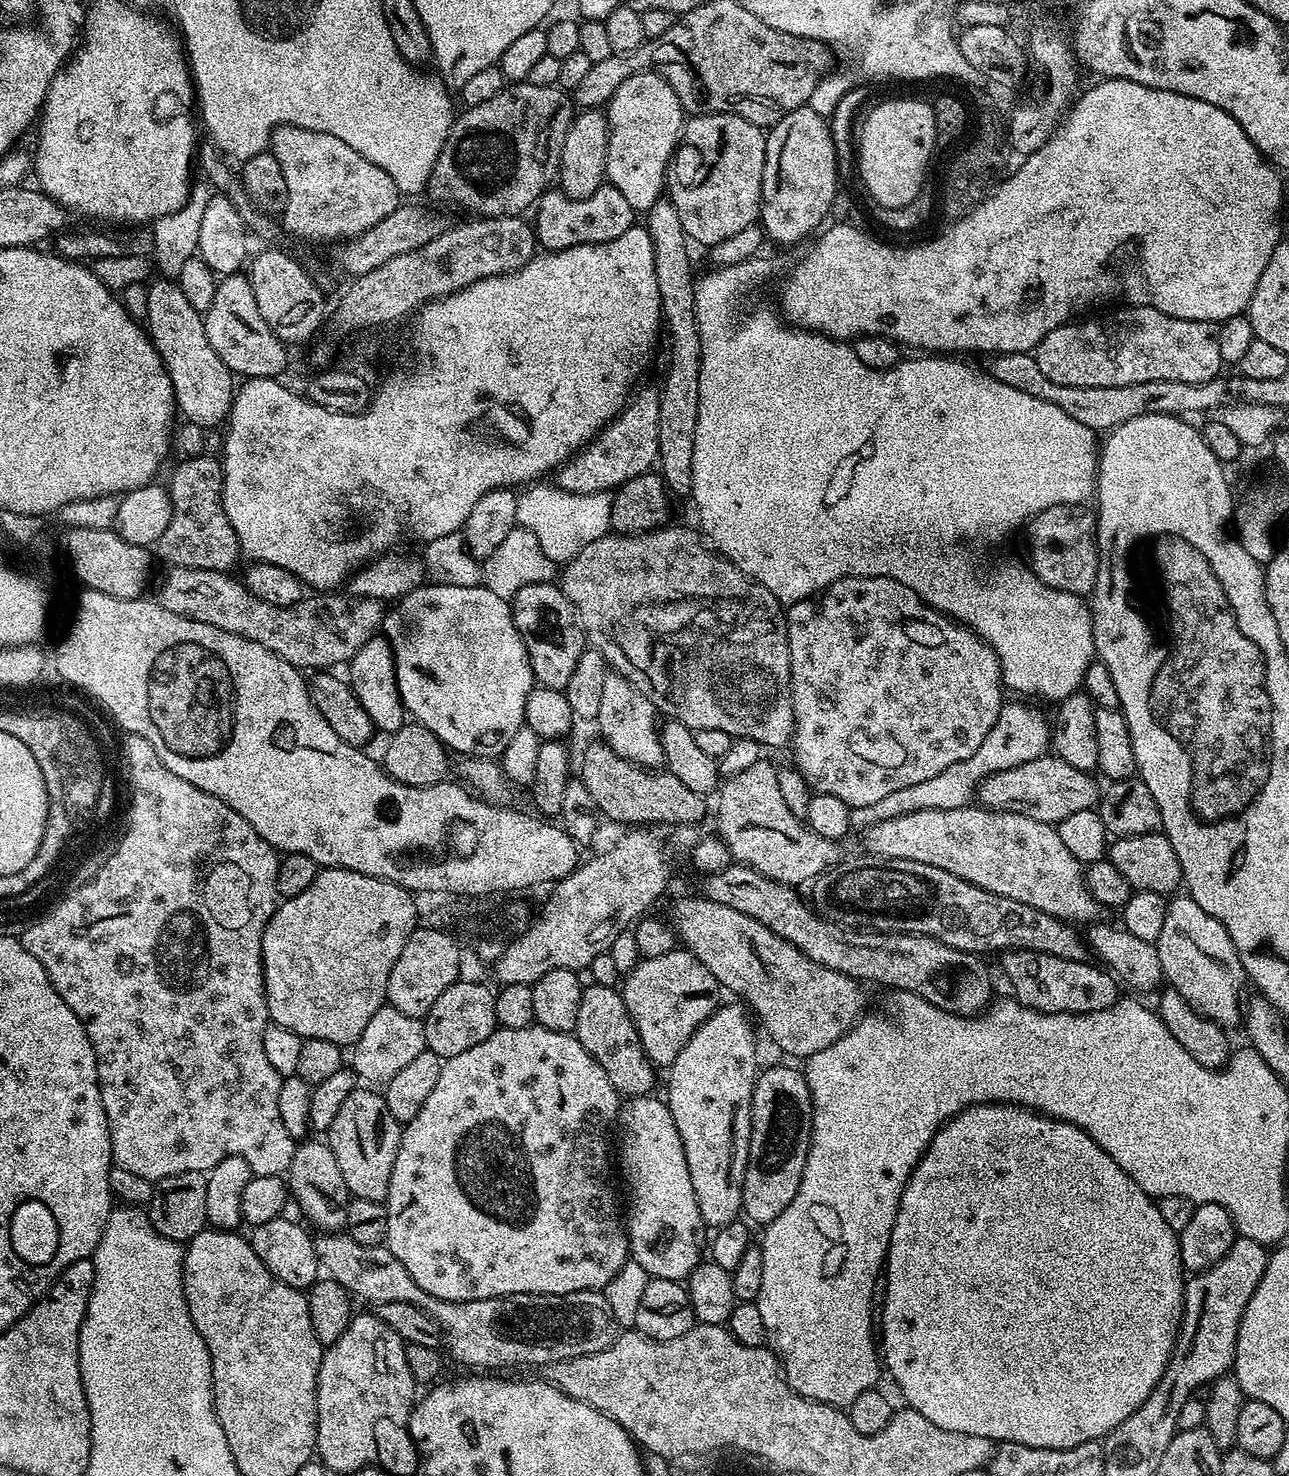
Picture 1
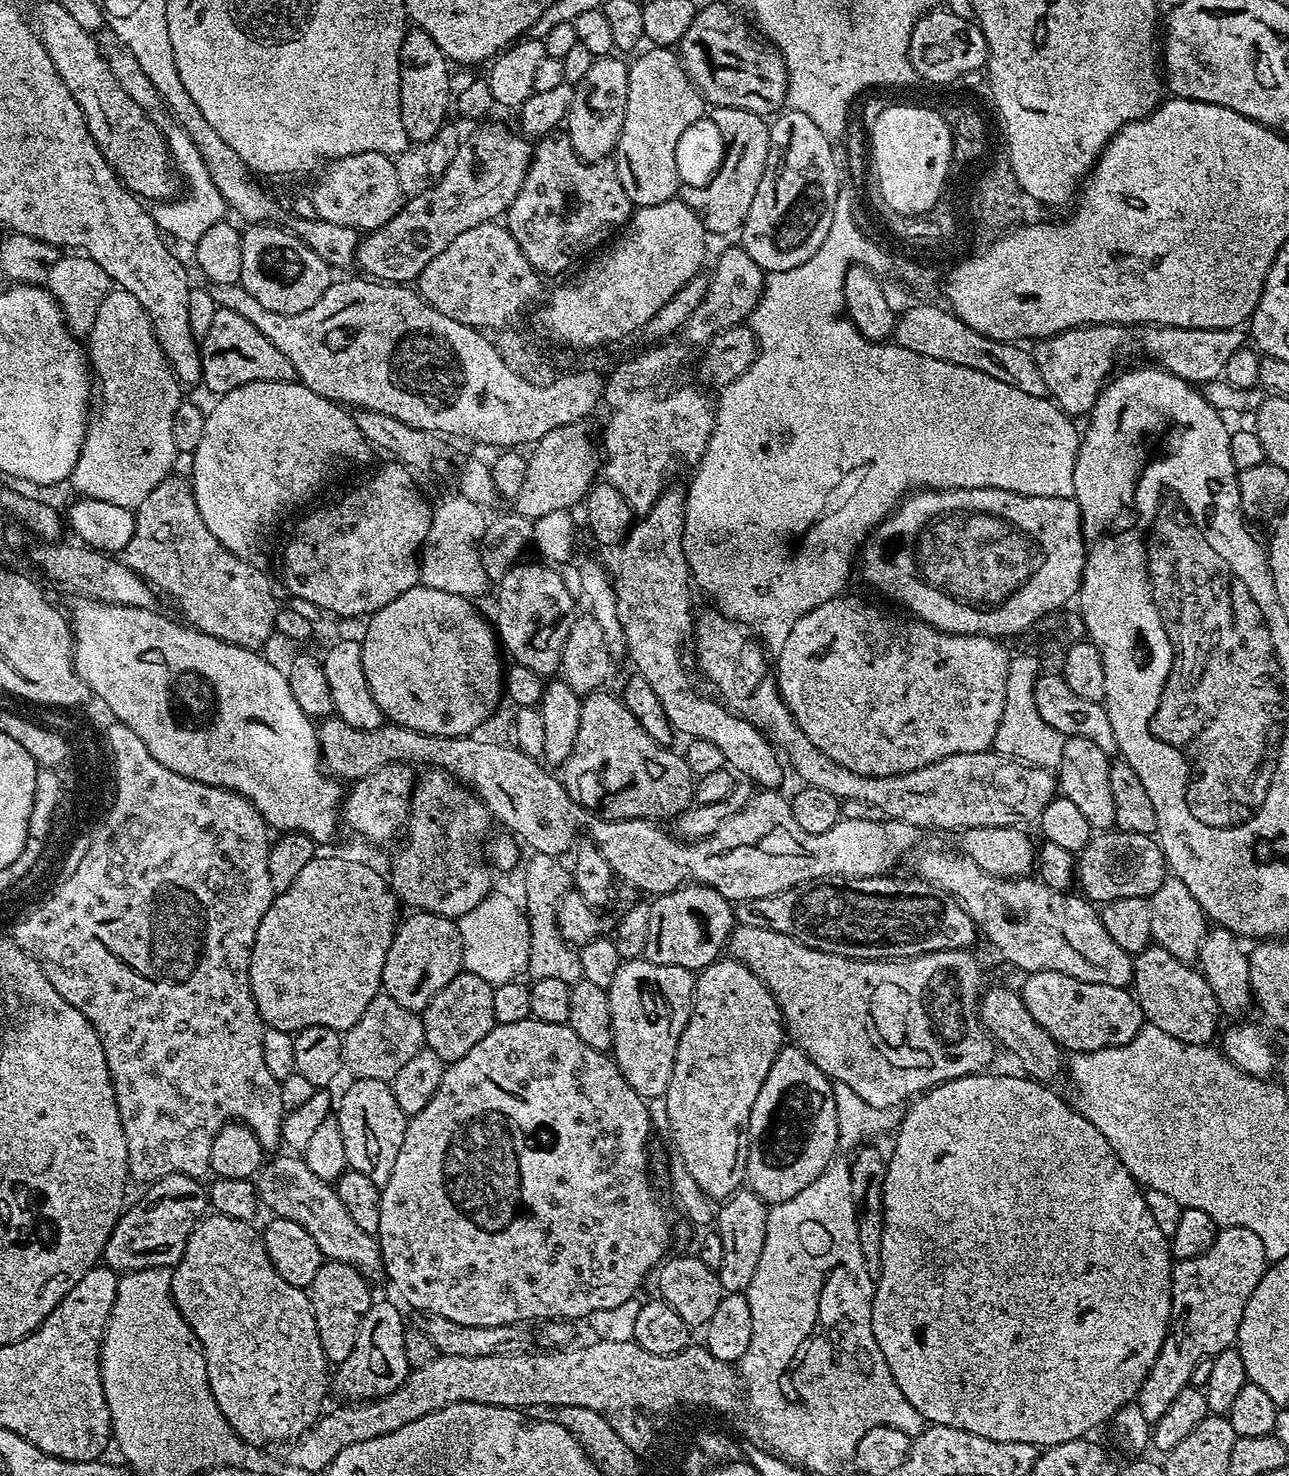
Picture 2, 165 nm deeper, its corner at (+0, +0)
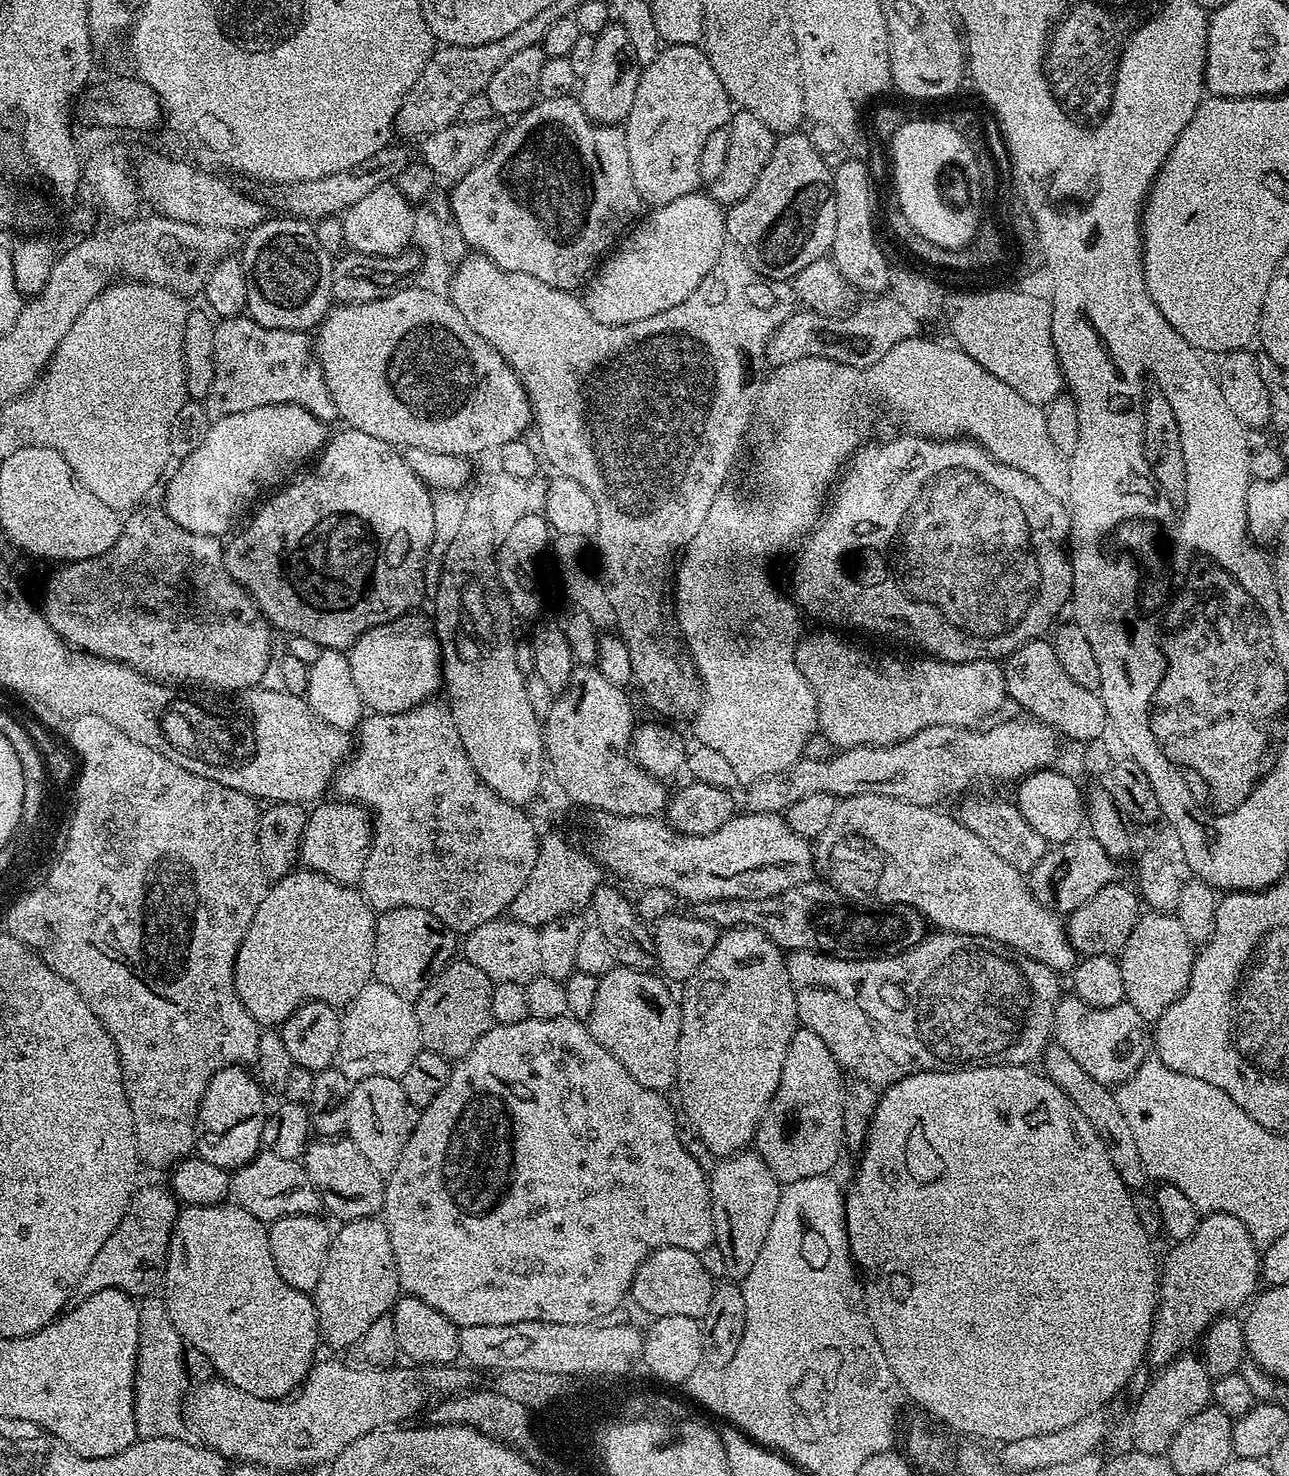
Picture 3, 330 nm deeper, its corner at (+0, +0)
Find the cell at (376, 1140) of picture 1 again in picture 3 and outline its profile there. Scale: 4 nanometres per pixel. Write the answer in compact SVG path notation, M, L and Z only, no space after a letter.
M375 1076L365 1080L357 1080L352 1085L352 1093L348 1099L347 1139L362 1150L366 1162L381 1178L386 1178L398 1166L398 1158L402 1158L402 1150L416 1129L418 1110L406 1098L406 1090L402 1090L399 1079L395 1076Z

